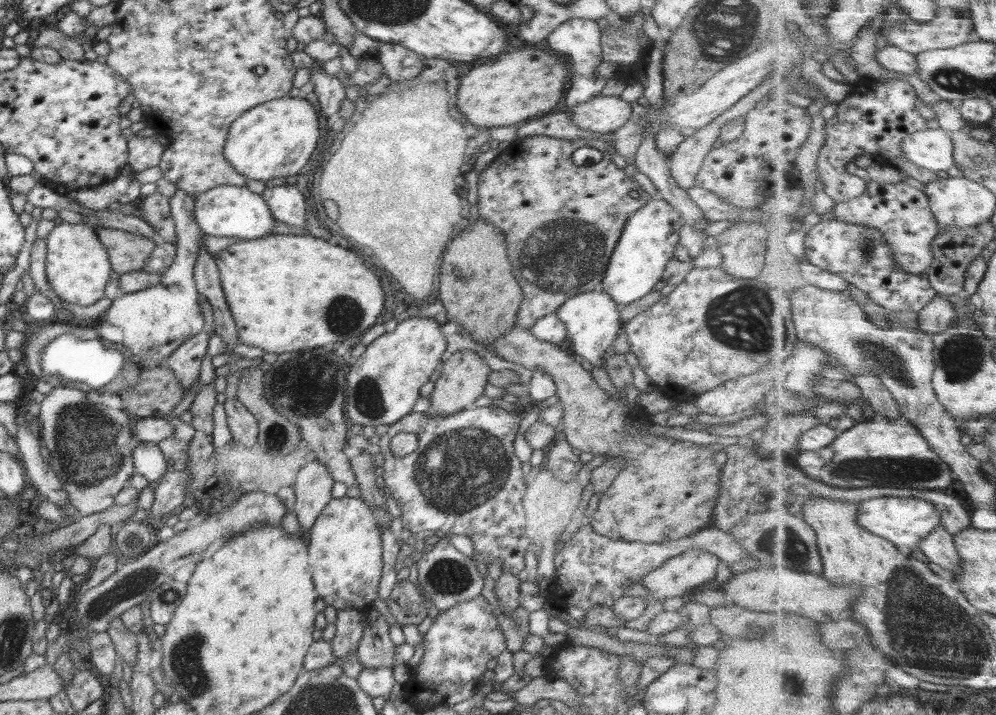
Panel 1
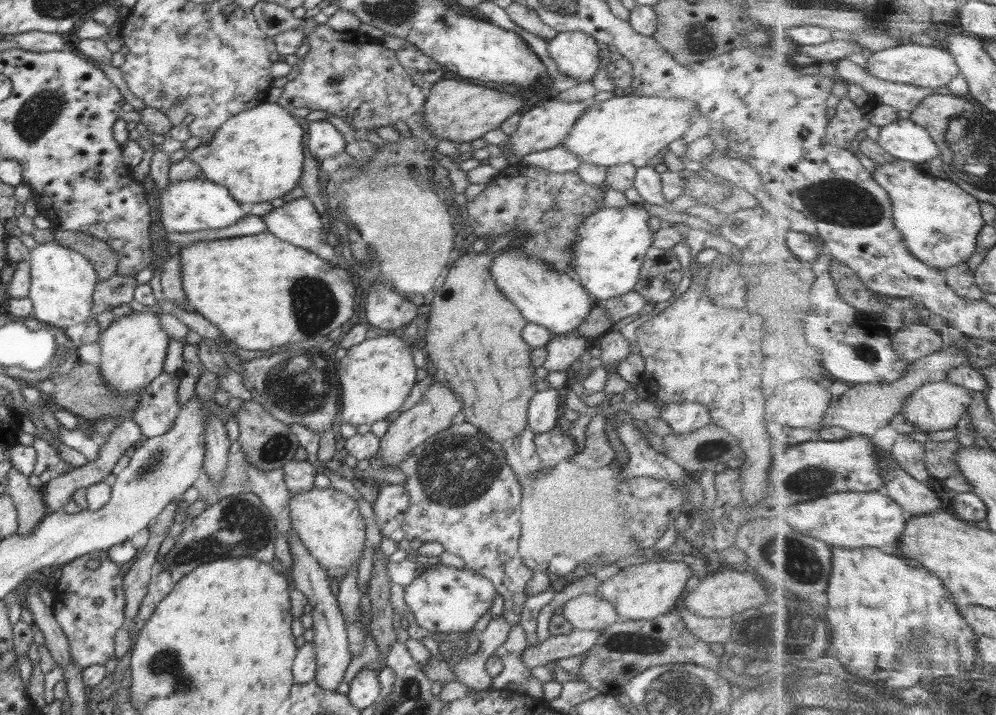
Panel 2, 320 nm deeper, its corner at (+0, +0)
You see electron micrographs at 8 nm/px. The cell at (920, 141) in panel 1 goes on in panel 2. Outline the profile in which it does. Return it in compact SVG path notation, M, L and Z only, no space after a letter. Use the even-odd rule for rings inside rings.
M911 118L882 128L879 143L898 159L916 163L929 163L943 154L932 133Z

